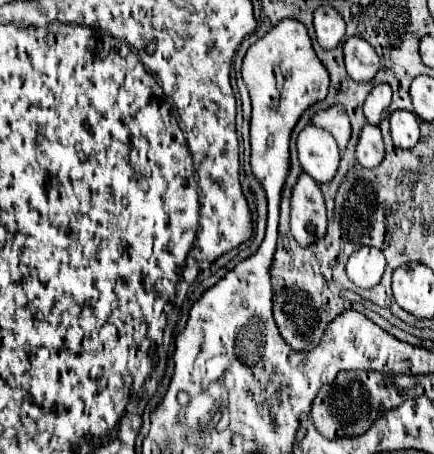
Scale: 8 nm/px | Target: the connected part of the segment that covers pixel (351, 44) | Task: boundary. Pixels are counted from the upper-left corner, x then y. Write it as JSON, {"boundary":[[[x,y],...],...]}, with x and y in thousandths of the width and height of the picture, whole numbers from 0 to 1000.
{"boundary":[[[802,81],[788,108],[797,156],[816,178],[853,178],[871,161],[871,121],[834,81]]]}

